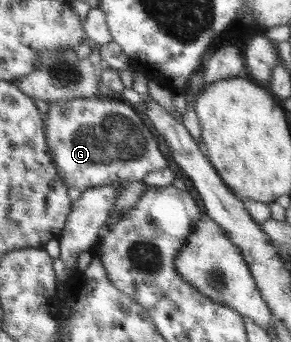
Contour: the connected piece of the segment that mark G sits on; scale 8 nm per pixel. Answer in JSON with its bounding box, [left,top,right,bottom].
[42,96,167,191]

